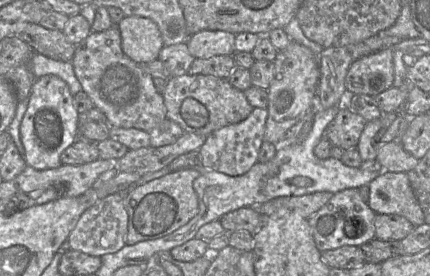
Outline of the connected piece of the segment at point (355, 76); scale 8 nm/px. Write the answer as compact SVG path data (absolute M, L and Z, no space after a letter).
M393 48L369 53L352 63L345 77L348 95L376 96L393 87Z

